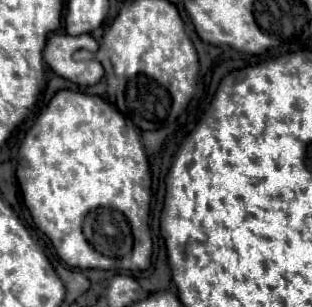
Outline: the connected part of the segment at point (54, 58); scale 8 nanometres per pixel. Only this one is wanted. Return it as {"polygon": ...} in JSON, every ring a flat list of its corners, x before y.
{"polygon":[[51,34,51,36,47,38,47,46,45,46,45,50,43,50,43,58,45,58,45,62,51,66,51,70,53,70,55,74,59,74,59,76,63,76,63,78,67,78,67,80,71,80,71,82,75,82,75,84,79,84,79,86,93,86,93,84,97,84,97,82,101,80,101,76,103,76,103,66,101,66,101,62,99,62,99,60,75,60,73,54,75,54,77,50,89,50,91,54,95,54,97,48,99,48,99,44,97,44,97,40,95,40,91,34,79,34,79,36,71,36,71,34]]}

